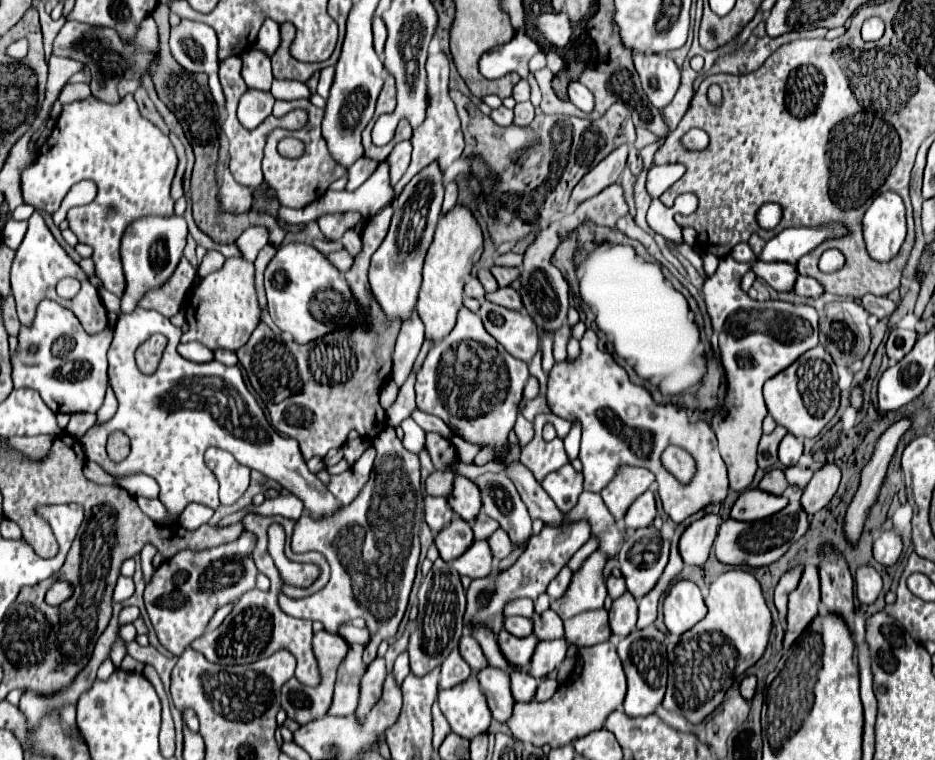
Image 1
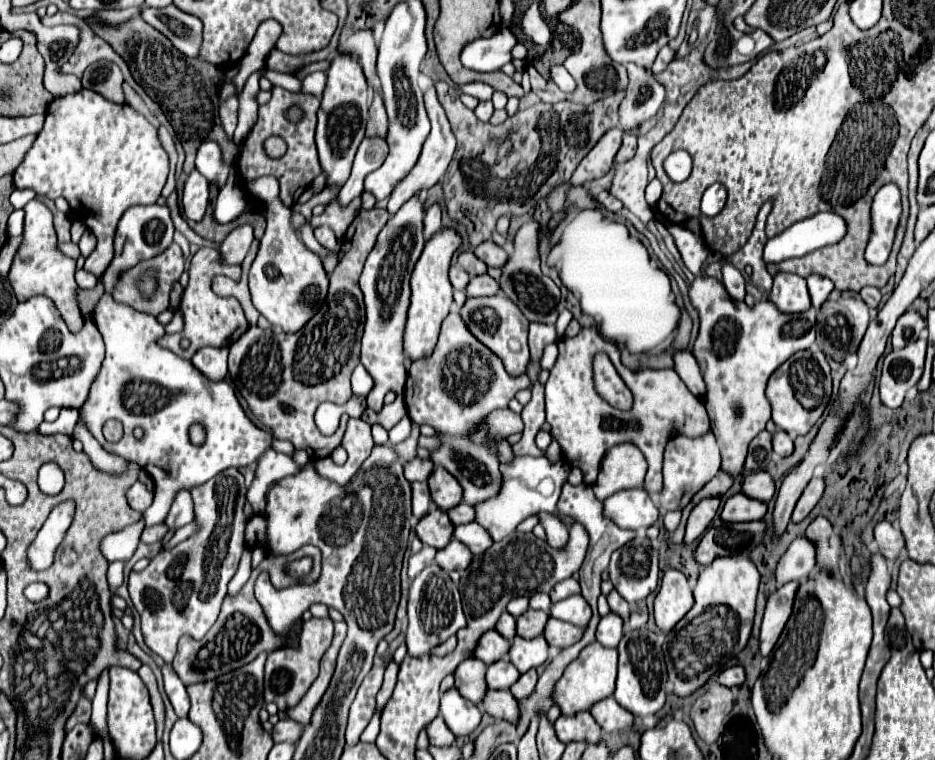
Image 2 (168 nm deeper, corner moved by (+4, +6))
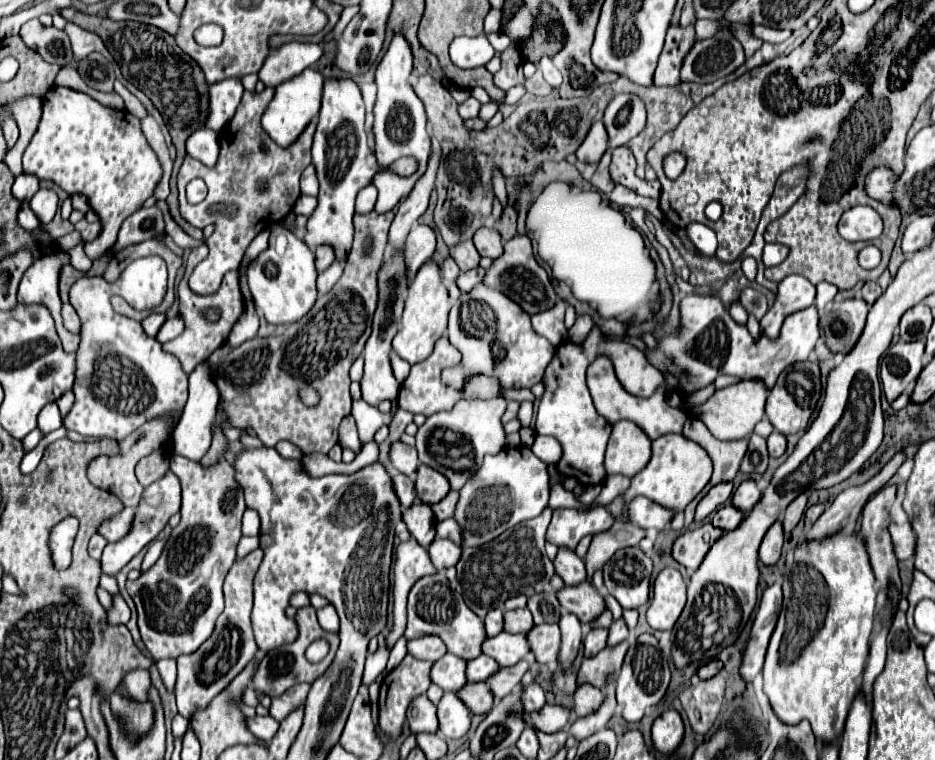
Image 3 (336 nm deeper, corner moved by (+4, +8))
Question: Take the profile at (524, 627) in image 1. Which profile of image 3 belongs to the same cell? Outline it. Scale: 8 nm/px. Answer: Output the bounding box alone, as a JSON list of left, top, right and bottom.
[485,609,503,637]

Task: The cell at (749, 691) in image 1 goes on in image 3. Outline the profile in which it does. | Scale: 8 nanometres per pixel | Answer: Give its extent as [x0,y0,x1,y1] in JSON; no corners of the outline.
[699,659,723,679]

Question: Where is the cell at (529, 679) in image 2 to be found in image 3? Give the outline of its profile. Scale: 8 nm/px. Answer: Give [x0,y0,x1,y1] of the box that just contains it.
[489,661,529,701]

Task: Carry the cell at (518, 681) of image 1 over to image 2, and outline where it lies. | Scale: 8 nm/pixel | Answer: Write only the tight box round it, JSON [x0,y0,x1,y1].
[485,657,521,689]

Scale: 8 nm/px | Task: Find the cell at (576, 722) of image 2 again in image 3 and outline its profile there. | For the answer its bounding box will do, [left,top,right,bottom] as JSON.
[525,705,571,733]

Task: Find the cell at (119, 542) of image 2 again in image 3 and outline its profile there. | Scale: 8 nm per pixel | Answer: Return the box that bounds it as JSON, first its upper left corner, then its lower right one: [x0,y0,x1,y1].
[89,533,107,559]

